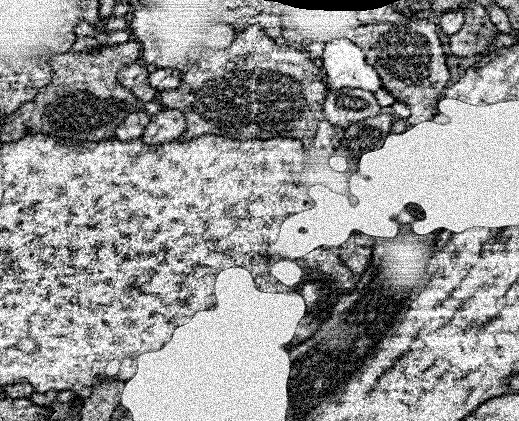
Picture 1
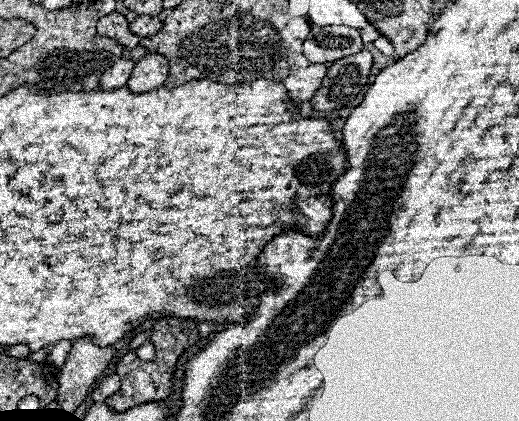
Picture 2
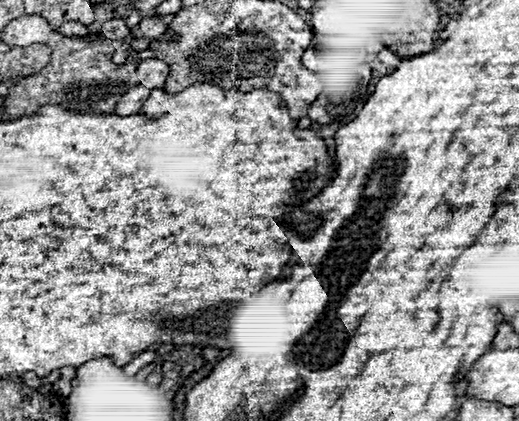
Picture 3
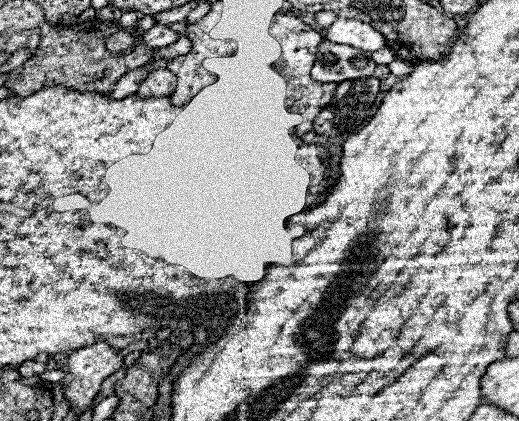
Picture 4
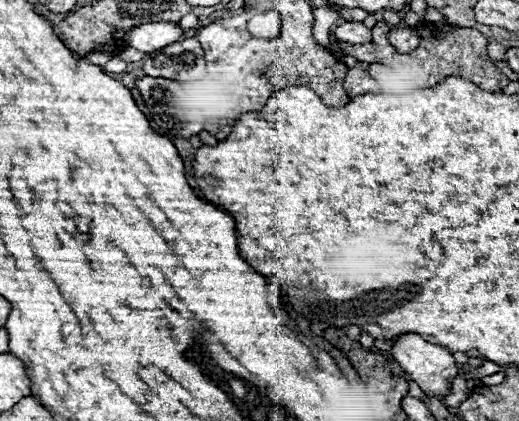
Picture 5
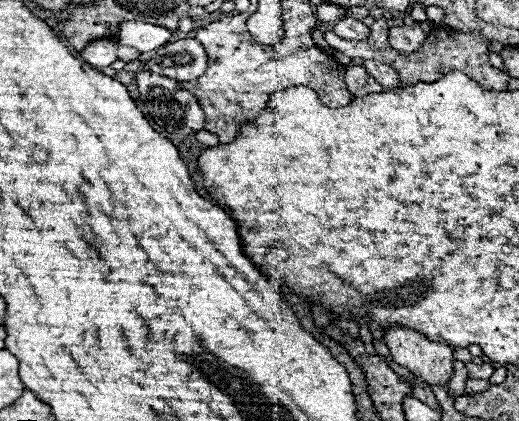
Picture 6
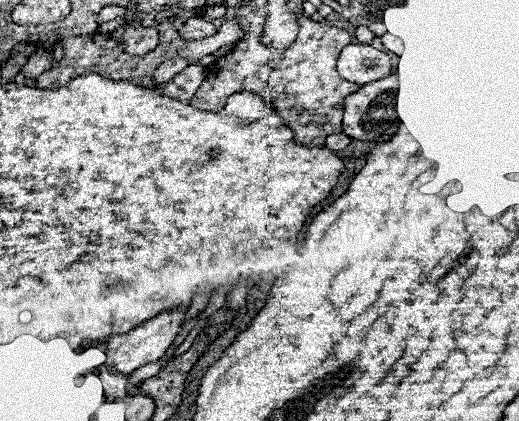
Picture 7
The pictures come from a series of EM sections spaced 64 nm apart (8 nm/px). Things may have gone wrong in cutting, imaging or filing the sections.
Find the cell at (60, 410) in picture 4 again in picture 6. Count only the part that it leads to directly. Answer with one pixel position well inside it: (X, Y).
(456, 387)

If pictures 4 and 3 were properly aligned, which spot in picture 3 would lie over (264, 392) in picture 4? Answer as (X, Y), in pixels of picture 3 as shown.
(272, 404)

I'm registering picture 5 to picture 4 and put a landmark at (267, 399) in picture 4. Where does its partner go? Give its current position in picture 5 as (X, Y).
(251, 399)

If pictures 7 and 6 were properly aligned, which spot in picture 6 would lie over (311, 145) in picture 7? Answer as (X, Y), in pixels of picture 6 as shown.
(233, 142)

